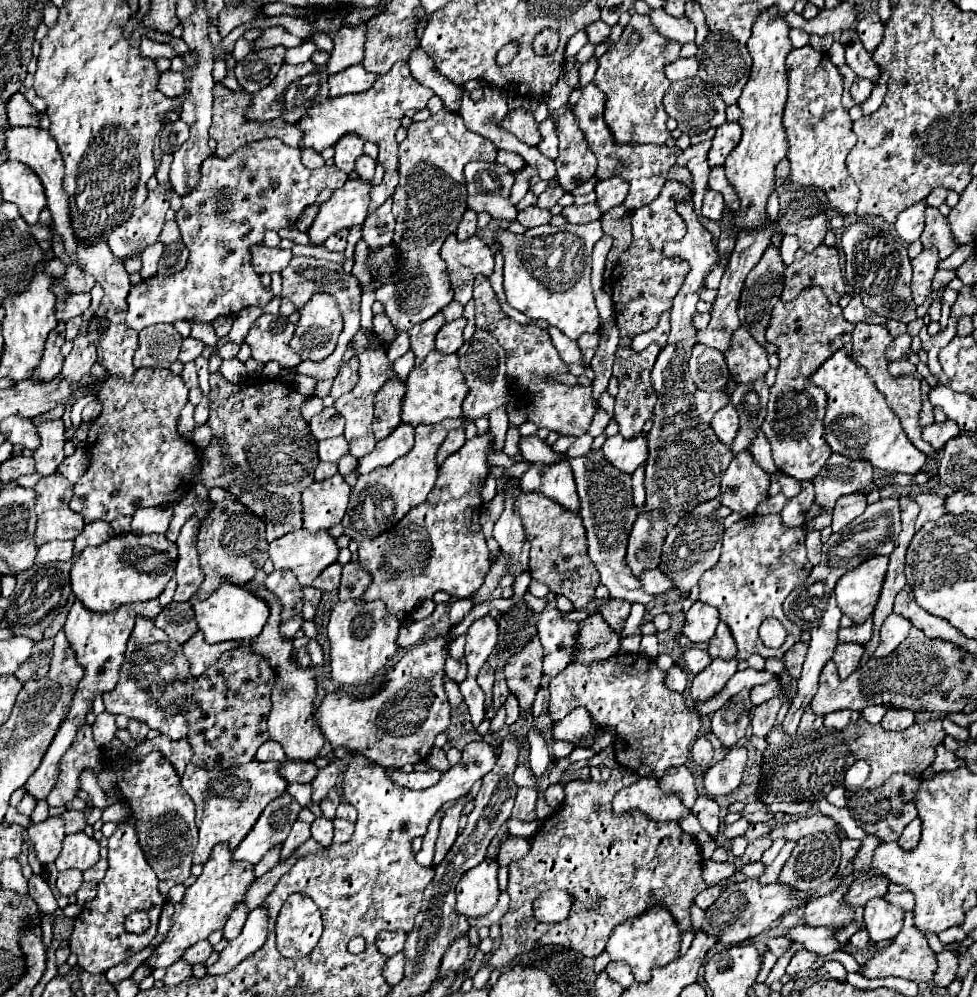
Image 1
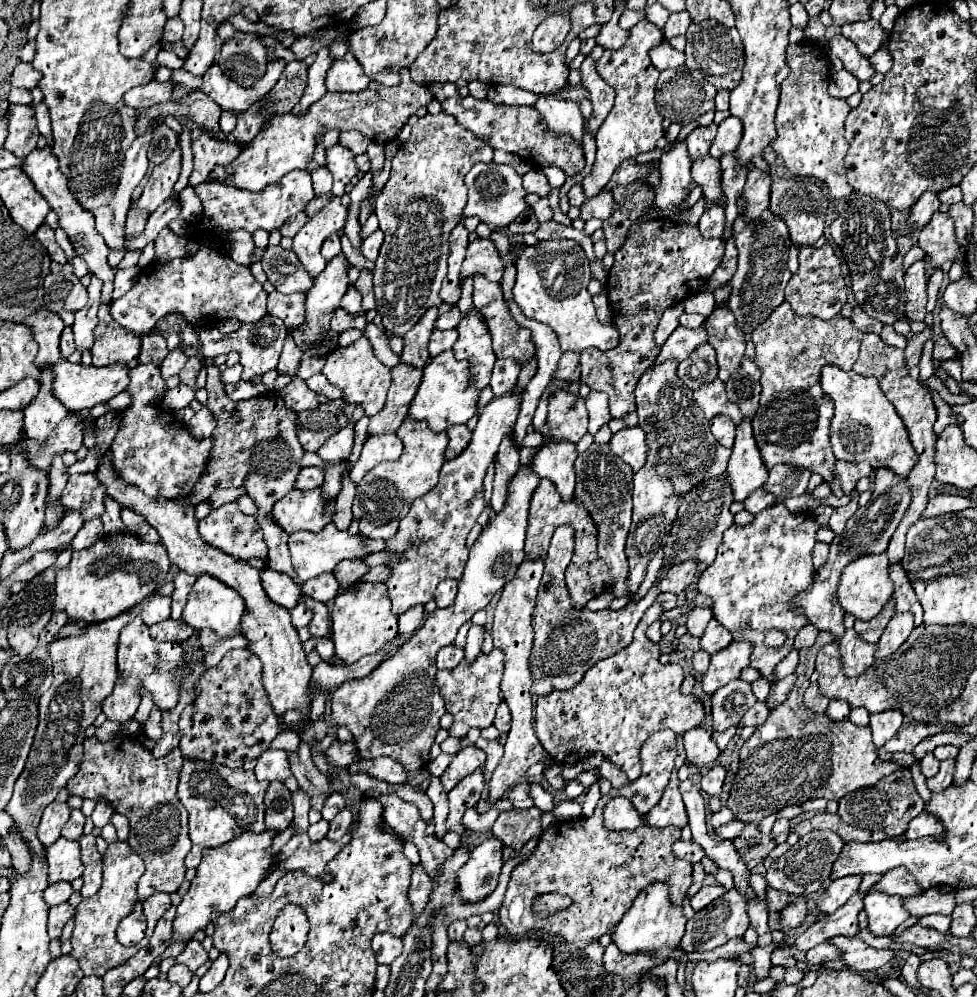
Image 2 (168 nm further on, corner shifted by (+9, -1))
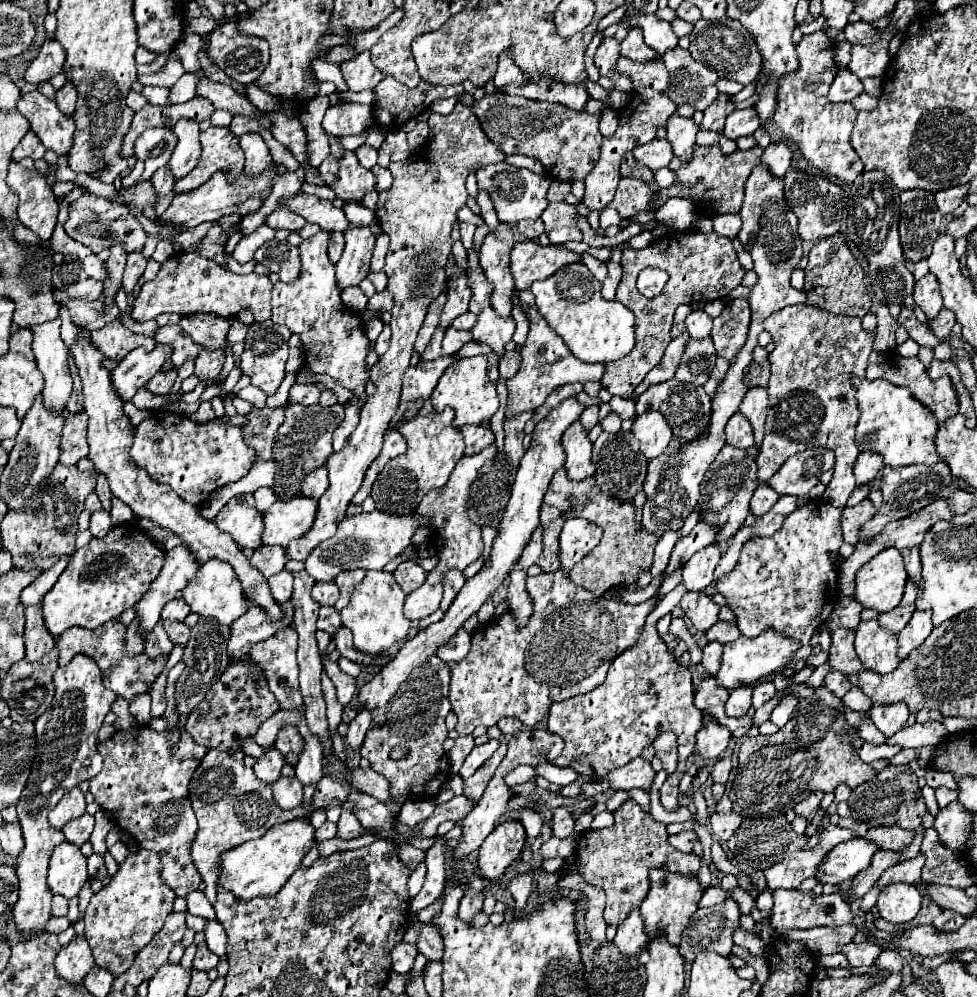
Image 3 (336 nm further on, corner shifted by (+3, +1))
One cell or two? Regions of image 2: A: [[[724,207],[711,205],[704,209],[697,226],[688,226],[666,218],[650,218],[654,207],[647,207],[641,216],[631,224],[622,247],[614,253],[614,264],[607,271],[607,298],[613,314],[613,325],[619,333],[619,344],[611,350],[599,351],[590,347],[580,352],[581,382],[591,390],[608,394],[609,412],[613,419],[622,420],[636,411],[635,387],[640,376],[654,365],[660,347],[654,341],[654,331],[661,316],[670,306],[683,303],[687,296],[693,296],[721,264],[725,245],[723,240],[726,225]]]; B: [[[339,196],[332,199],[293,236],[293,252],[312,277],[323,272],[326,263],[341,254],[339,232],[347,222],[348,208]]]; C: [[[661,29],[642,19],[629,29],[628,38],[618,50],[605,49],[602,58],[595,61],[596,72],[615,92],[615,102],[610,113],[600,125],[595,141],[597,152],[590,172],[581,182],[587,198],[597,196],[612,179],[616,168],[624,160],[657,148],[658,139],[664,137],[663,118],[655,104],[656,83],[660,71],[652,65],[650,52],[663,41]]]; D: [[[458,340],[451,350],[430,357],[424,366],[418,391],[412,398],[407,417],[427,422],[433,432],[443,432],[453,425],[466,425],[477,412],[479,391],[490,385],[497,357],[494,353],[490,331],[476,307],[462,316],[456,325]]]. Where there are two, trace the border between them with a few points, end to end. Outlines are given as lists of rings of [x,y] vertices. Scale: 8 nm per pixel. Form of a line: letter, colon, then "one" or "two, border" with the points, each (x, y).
A: two, border (697, 226), (703, 236), (719, 237), (722, 239)
B: two, border (337, 233), (332, 233), (322, 243), (320, 248), (321, 254), (327, 260)
C: one
D: two, border (452, 350), (457, 358), (464, 360), (468, 364), (468, 383), (478, 391)

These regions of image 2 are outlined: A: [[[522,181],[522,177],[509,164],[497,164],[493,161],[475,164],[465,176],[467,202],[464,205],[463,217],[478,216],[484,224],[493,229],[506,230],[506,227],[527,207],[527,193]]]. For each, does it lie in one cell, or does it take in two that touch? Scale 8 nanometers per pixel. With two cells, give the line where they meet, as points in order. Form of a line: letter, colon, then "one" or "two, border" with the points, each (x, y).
A: one

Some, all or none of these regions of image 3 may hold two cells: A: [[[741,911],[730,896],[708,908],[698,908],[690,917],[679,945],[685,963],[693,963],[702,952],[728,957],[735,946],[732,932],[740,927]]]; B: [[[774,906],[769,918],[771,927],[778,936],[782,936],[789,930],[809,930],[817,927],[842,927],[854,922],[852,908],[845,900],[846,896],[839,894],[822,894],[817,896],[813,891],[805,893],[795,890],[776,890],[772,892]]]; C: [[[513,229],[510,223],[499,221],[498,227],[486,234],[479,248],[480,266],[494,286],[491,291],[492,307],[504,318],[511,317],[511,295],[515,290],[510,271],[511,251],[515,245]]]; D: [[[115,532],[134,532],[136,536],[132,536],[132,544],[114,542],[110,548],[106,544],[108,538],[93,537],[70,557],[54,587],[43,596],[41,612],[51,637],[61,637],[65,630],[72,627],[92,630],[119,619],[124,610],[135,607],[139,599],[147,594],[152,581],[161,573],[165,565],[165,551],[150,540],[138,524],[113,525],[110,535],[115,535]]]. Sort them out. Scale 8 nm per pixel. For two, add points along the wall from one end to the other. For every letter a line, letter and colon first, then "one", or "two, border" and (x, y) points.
A: one
B: one
C: one
D: one

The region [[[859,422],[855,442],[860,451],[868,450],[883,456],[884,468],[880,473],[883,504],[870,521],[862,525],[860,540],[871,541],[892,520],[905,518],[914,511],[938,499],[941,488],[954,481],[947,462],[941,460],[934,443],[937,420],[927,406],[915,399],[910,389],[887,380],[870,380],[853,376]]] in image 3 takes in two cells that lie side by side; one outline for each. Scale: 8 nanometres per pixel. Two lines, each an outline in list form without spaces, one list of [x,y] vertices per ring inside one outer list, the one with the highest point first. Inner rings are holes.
[[[853,376],[853,383],[860,413],[855,442],[860,451],[880,453],[884,464],[892,467],[931,465],[941,460],[934,443],[937,420],[927,406],[914,398],[910,389],[891,384],[887,380],[856,376]]]
[[[940,460],[931,465],[909,465],[901,467],[892,467],[885,465],[880,473],[881,491],[883,504],[880,509],[875,512],[875,515],[870,521],[862,525],[860,540],[862,542],[871,541],[881,533],[882,528],[888,525],[892,520],[905,518],[907,515],[914,513],[914,511],[928,506],[938,499],[938,492],[941,488],[949,486],[954,481],[953,474],[947,462]]]

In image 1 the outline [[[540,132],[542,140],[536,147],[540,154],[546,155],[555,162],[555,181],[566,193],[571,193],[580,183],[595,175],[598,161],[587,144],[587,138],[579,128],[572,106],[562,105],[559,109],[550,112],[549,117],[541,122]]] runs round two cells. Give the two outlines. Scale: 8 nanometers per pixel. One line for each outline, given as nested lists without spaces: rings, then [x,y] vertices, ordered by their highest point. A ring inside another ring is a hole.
[[[562,105],[559,109],[550,112],[549,117],[540,124],[540,132],[542,140],[537,145],[540,154],[546,155],[549,159],[554,162],[558,156],[558,135],[556,128],[554,128],[554,118],[560,116],[569,105]]]
[[[568,106],[560,116],[554,118],[554,128],[556,128],[558,135],[558,156],[557,160],[554,161],[556,165],[555,181],[566,193],[571,193],[580,183],[595,175],[598,161],[587,144],[587,138],[579,128],[572,106]]]

